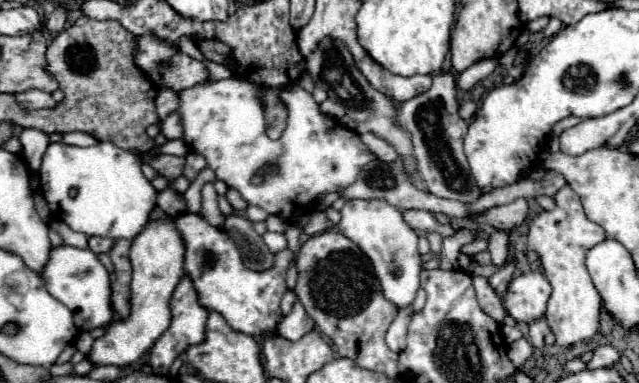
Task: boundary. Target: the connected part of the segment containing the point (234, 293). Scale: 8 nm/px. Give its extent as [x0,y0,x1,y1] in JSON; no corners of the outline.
[174,212,296,336]

